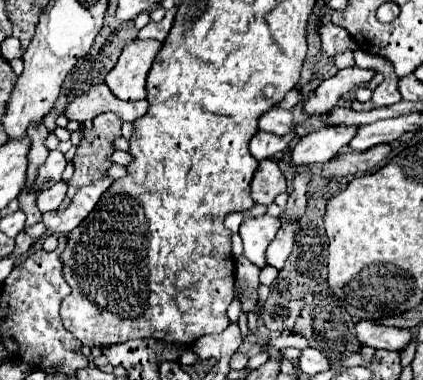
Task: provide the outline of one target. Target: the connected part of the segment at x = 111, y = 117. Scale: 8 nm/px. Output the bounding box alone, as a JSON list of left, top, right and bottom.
[65,113,121,205]

